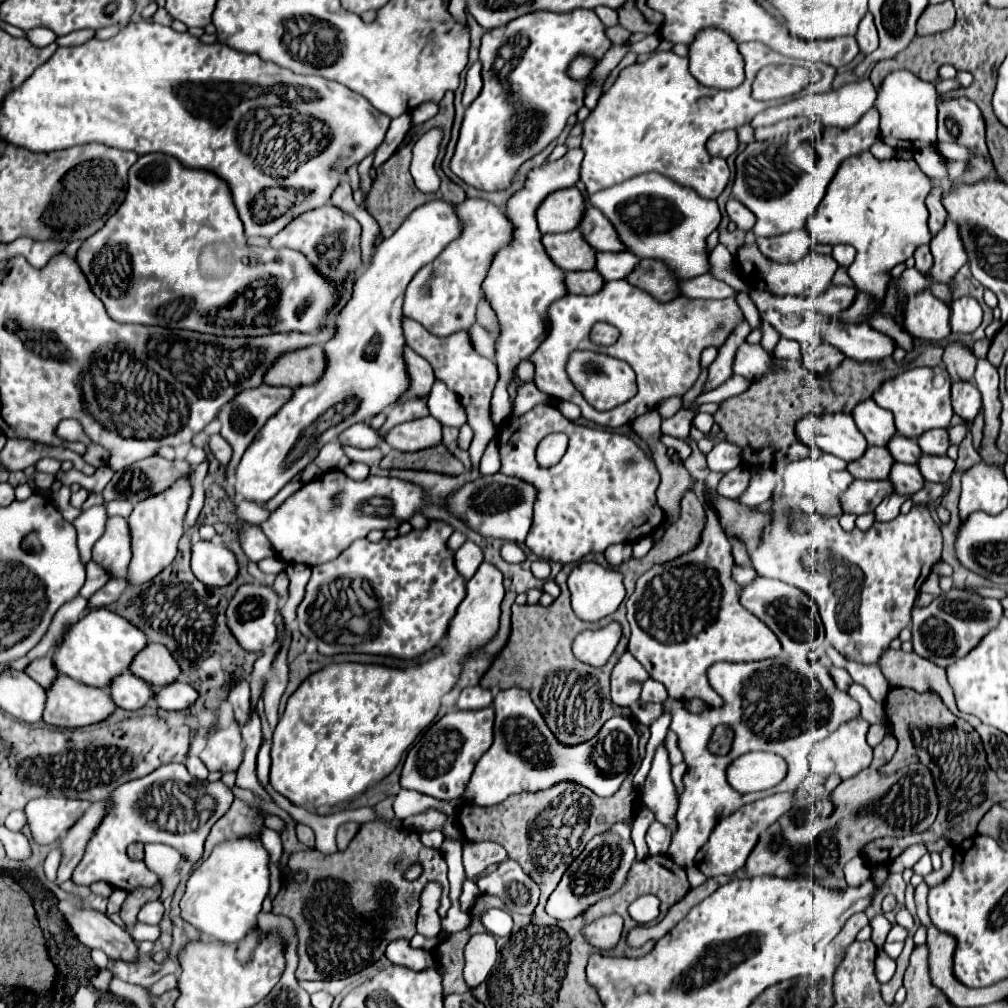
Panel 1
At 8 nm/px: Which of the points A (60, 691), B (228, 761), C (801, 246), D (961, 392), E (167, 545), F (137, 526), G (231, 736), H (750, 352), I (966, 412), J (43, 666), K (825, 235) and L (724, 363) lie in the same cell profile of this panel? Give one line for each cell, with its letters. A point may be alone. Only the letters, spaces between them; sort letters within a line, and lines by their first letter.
A
B G
C
D I
E F
H
J
K
L

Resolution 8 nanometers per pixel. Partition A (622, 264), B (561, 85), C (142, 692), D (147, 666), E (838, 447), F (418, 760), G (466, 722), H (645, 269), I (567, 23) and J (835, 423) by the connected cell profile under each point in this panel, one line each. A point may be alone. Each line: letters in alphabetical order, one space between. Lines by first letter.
A
B I
C
D
E J
F G
H

